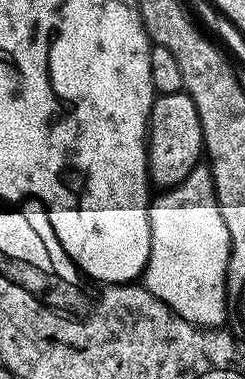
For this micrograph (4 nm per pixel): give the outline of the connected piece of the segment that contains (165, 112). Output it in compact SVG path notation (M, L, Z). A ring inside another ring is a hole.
M183 90L157 95L148 118L148 174L157 188L176 187L201 162L204 134L194 101Z

